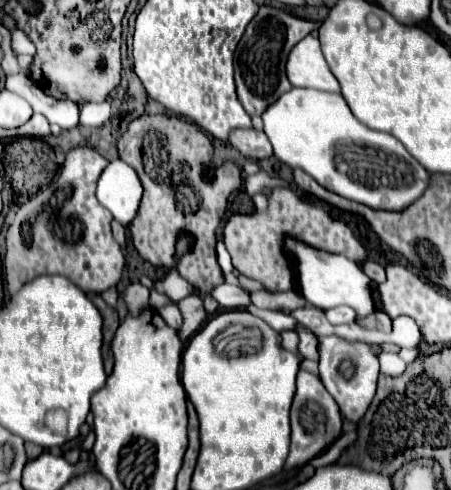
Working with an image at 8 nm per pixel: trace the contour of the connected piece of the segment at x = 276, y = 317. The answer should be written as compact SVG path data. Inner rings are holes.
M261 310L261 318L273 326L277 332L283 332L283 330L289 330L289 326L295 326L295 318L285 314L285 312L275 312L275 310Z

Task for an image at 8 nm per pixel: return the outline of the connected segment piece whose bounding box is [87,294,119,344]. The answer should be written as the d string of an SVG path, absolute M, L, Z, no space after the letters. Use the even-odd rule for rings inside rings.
M87 294L87 296L89 296L89 300L97 306L97 310L103 316L103 344L111 344L113 334L115 334L115 330L119 326L119 314L111 306L107 306L103 302L101 294Z

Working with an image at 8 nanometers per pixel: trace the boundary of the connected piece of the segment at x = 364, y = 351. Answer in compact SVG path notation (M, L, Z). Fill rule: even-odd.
M327 336L319 340L319 378L323 380L329 394L341 408L341 414L349 420L361 420L369 402L373 400L377 376L379 376L379 360L371 352L369 344L363 342L341 342L337 336Z

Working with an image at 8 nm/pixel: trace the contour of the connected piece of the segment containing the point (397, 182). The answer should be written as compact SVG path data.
M291 88L273 102L273 106L267 106L263 124L277 160L289 168L305 170L327 190L369 208L405 210L409 202L421 198L429 186L429 172L405 150L405 146L387 132L363 126L341 94Z

